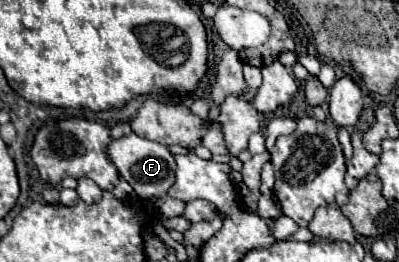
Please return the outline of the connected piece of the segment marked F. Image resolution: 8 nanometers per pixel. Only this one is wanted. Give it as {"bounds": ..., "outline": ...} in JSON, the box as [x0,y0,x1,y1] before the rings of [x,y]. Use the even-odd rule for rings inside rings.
{"bounds":[108,133,176,203],"outline":[[[130,133],[130,135],[114,139],[110,143],[108,145],[108,155],[110,155],[112,163],[116,165],[120,177],[124,177],[132,185],[136,195],[146,203],[152,203],[154,199],[164,197],[166,191],[174,183],[174,171],[176,171],[174,155],[162,143],[156,143],[156,141],[144,139],[144,137],[136,135],[136,133]]]}

